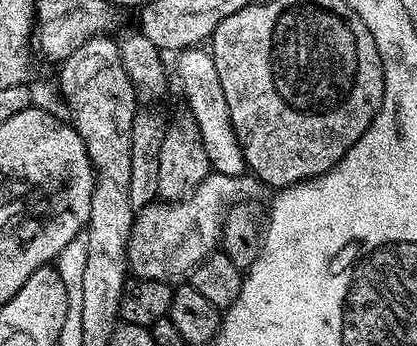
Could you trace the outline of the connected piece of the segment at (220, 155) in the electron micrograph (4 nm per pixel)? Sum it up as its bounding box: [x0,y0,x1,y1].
[175,45,245,175]

